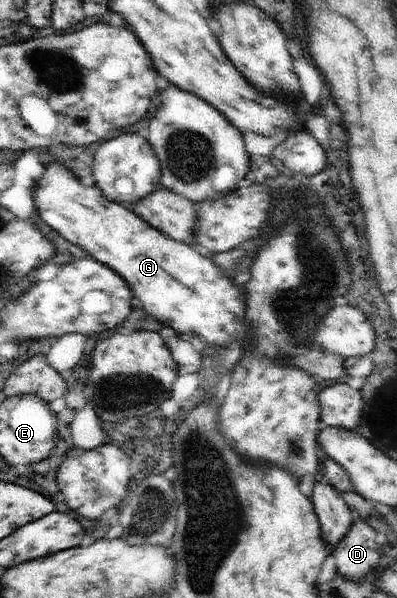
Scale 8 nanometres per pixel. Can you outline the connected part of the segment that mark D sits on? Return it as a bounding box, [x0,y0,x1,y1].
[332,519,381,579]

